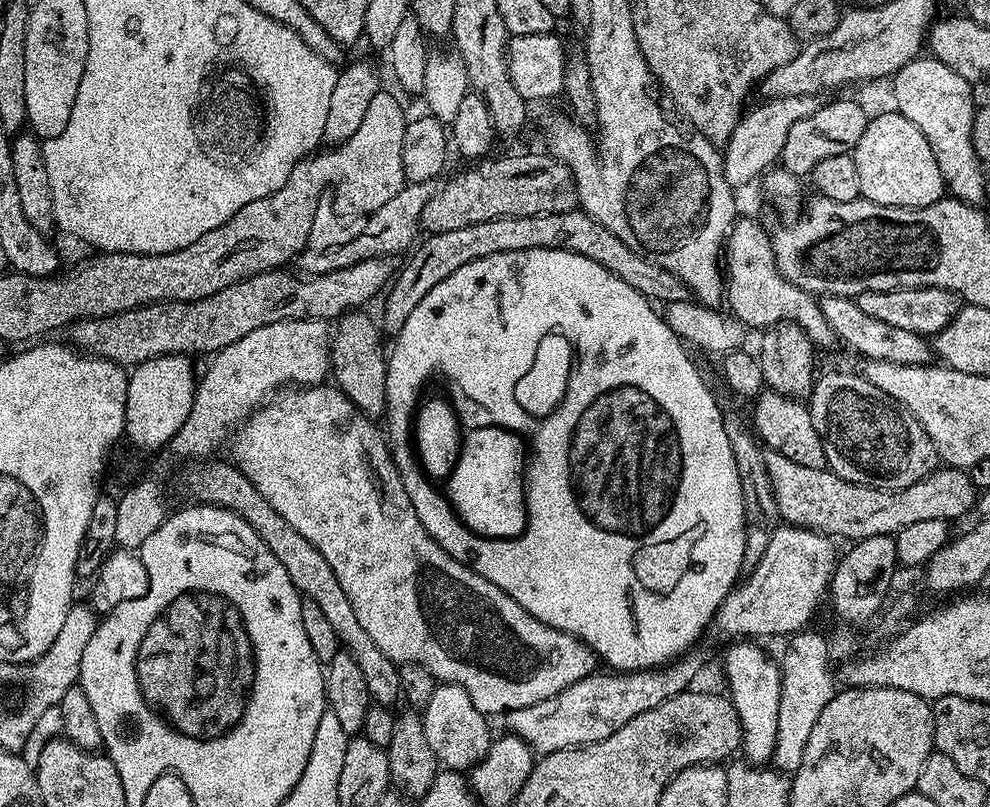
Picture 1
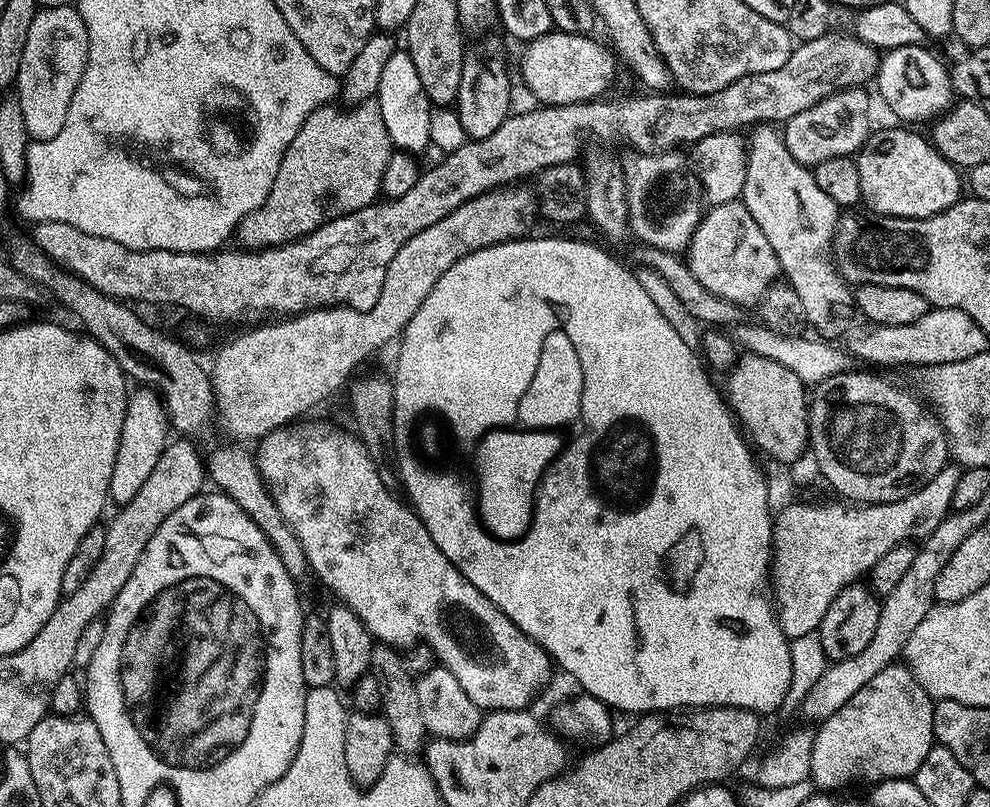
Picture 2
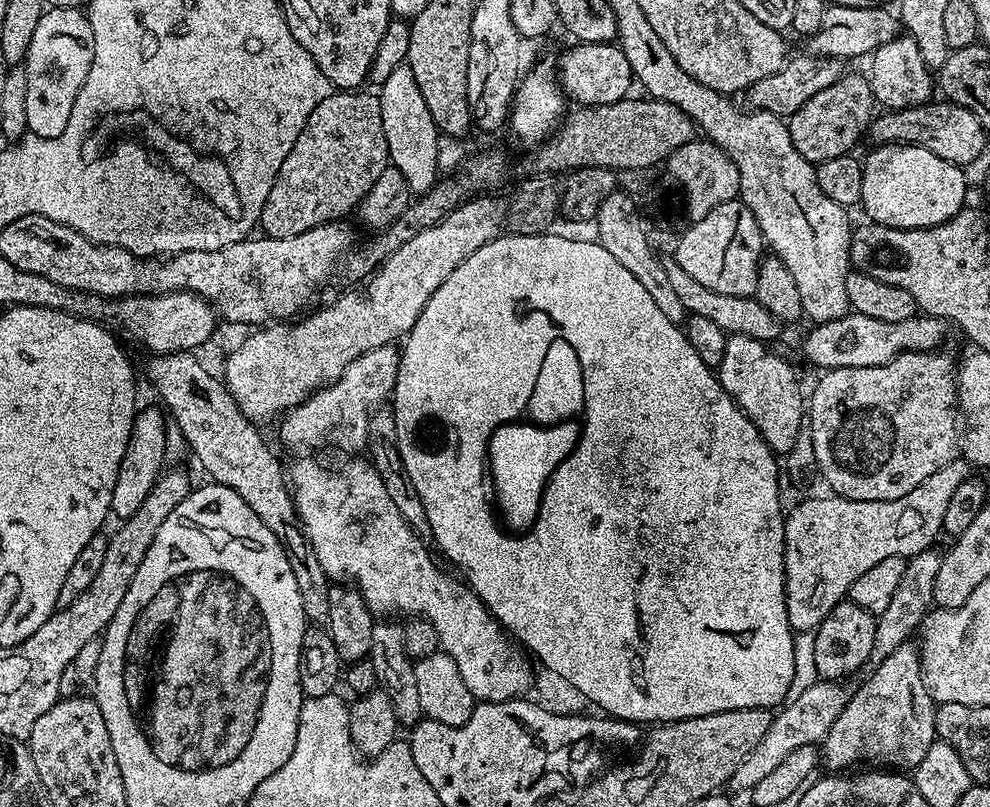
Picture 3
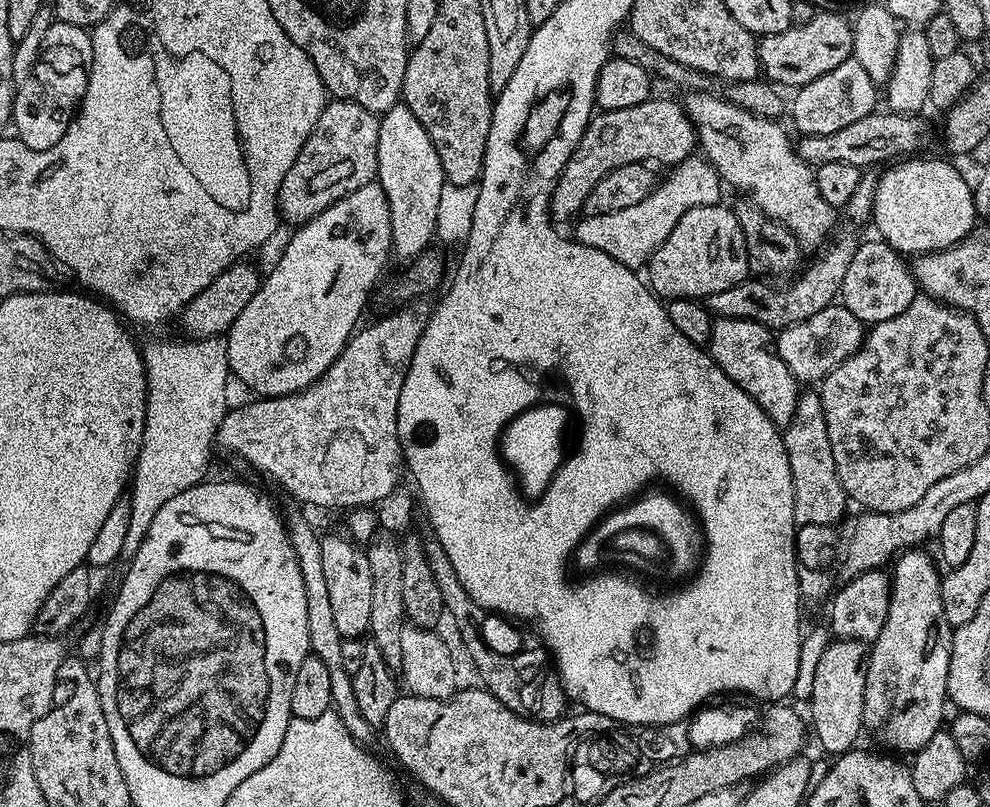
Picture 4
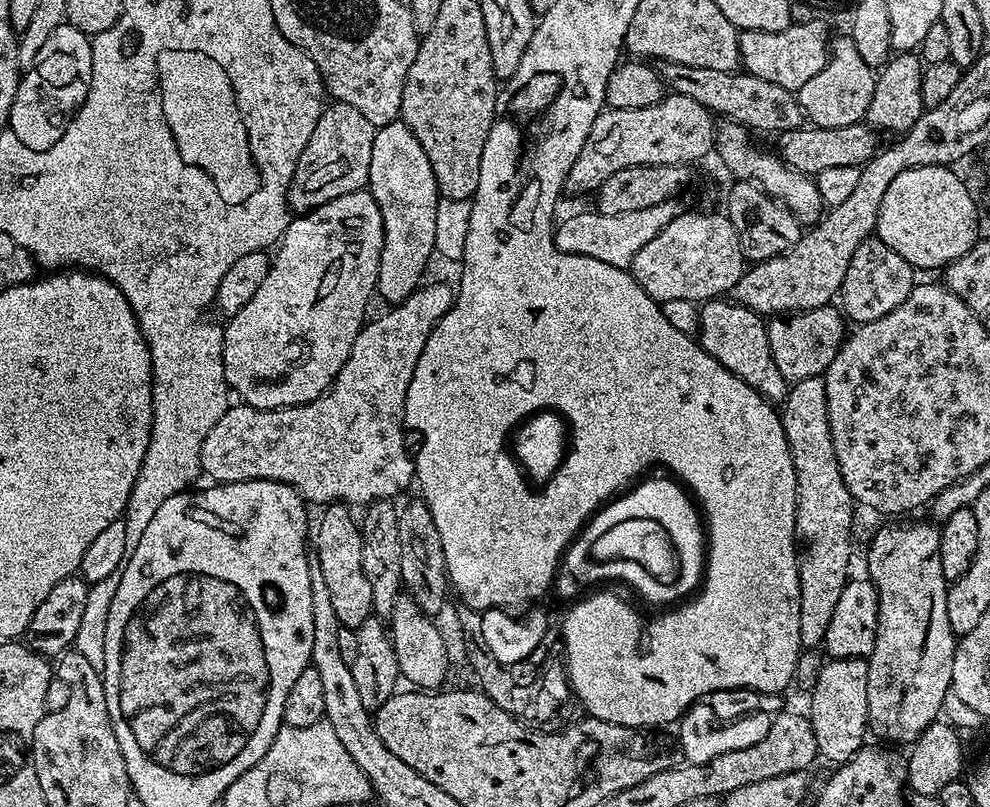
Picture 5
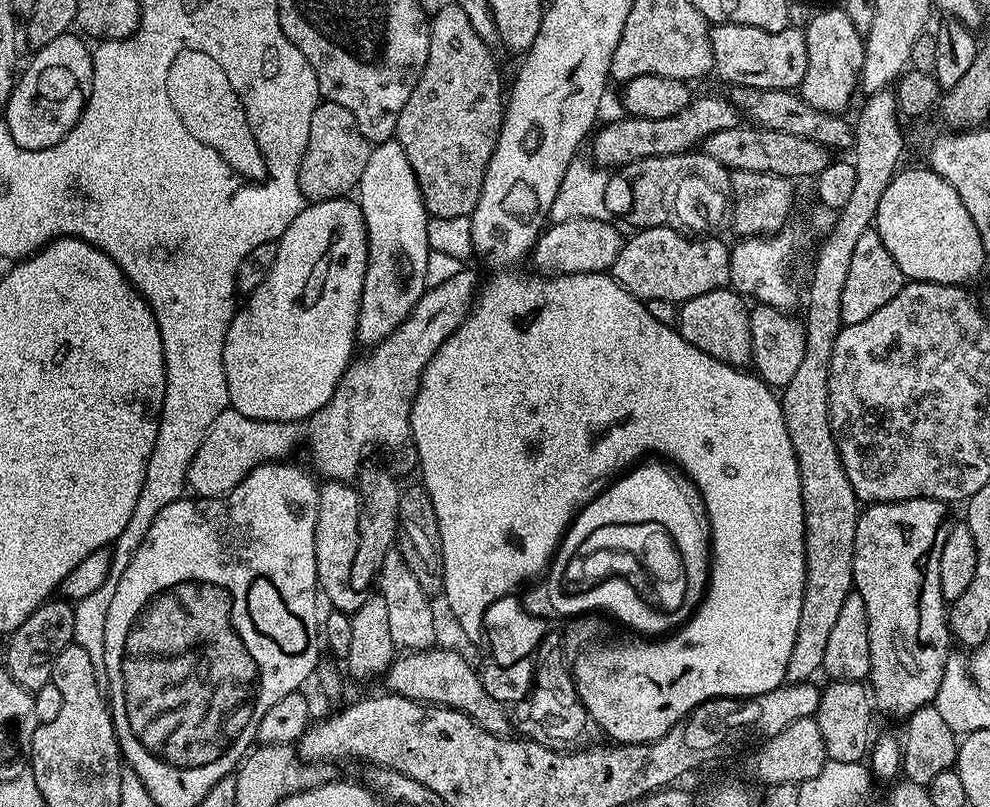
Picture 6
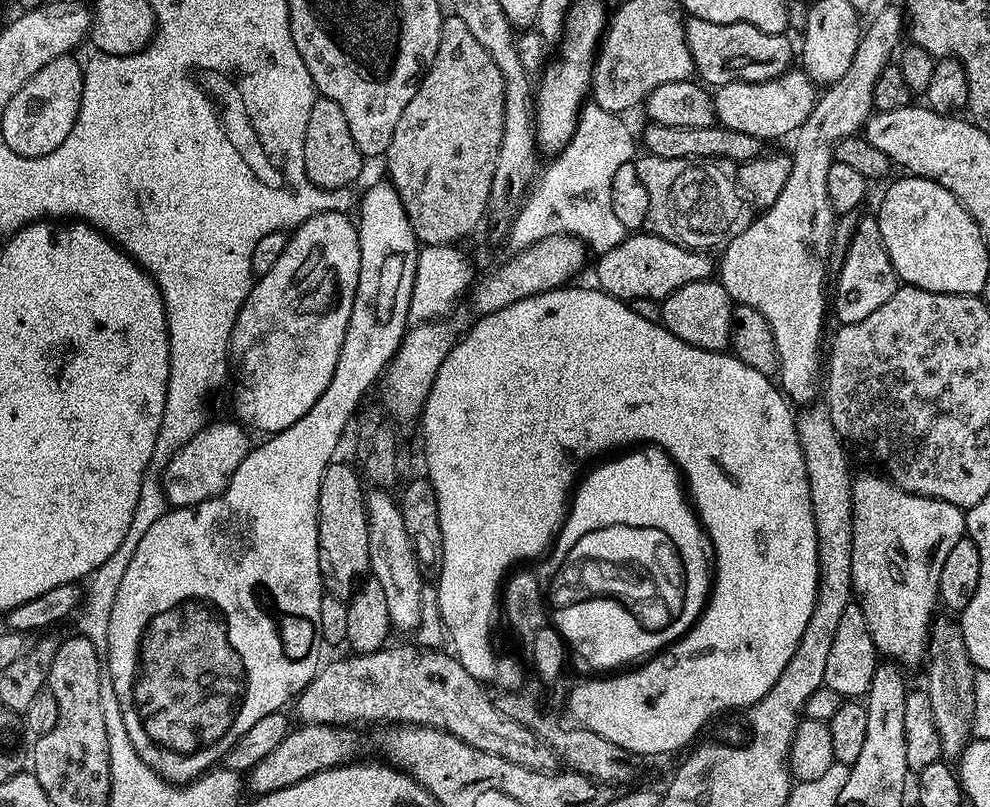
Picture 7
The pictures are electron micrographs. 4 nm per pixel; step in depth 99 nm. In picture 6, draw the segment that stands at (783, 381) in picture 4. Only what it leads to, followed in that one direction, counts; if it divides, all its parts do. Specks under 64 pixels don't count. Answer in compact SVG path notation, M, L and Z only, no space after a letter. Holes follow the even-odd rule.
M731 287L698 294L698 298L690 298L679 305L679 334L682 338L686 338L686 342L690 342L690 346L698 346L698 350L702 350L730 366L741 370L747 369L752 364L752 343L750 342L750 318L748 317L750 308L749 305L744 304L747 304L745 297Z

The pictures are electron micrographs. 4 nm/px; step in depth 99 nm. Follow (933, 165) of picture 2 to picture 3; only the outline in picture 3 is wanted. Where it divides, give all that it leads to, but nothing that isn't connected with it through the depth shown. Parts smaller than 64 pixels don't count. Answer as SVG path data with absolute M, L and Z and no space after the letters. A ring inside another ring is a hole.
M890 144L875 147L868 160L863 161L862 194L860 204L873 225L885 224L888 228L937 228L940 224L952 220L965 207L964 195L970 192L969 185L964 183L964 170L959 164L951 164L930 150L913 144Z

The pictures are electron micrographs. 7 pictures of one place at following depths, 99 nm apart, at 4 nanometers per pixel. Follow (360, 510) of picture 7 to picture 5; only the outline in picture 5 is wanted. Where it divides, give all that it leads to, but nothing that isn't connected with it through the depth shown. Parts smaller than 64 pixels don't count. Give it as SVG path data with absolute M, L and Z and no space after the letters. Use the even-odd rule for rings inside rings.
M343 502L323 505L320 521L314 524L314 556L321 566L326 587L330 590L330 604L337 614L338 622L355 630L372 611L372 591L362 566L364 537L361 525L352 517L353 509Z

